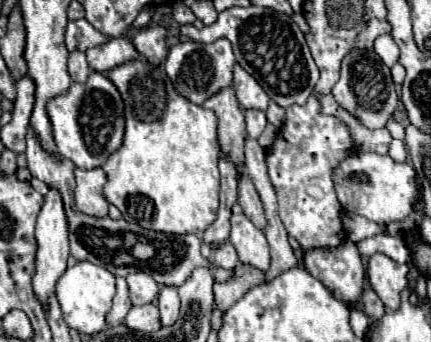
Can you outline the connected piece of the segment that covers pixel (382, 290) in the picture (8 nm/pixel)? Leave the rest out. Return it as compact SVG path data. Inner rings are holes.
M373 254L367 264L369 284L381 298L387 310L397 310L401 306L401 292L411 288L409 264L397 264L385 254Z

